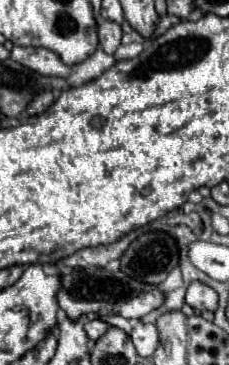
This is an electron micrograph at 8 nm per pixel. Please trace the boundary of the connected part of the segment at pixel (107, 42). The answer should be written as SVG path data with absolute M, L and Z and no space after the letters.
M103 21L99 25L99 45L107 55L113 55L121 45L121 27L113 21Z

